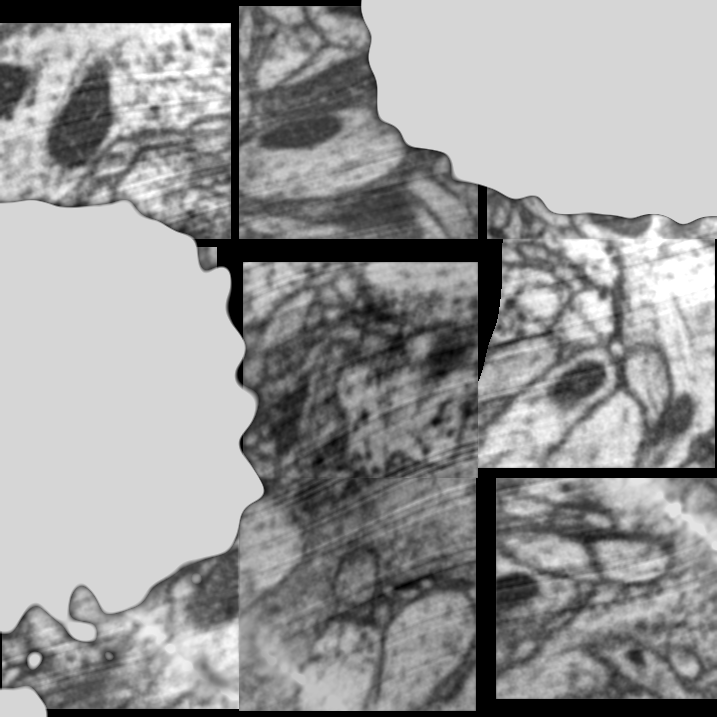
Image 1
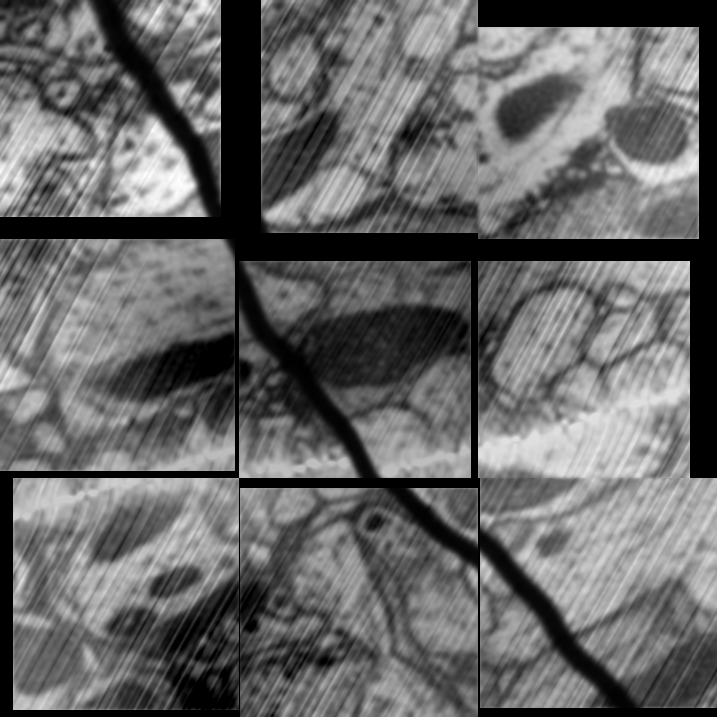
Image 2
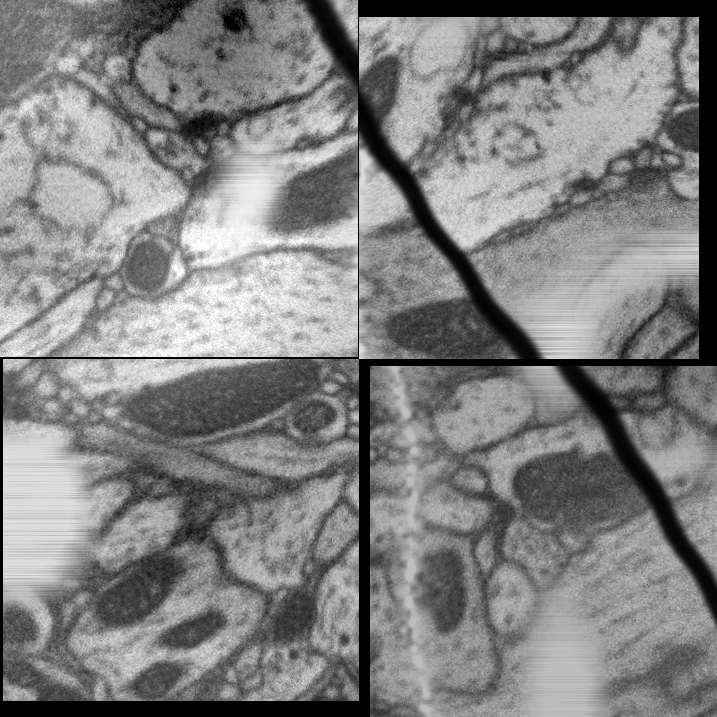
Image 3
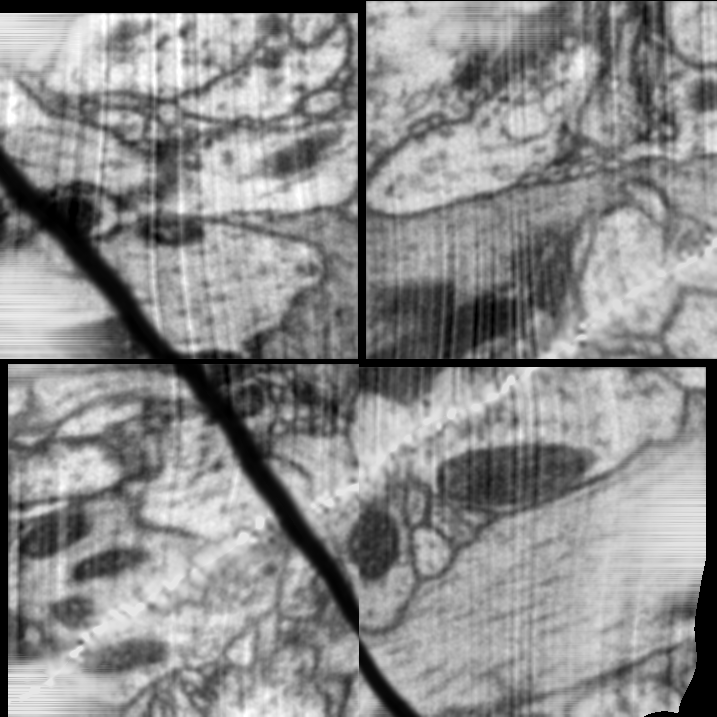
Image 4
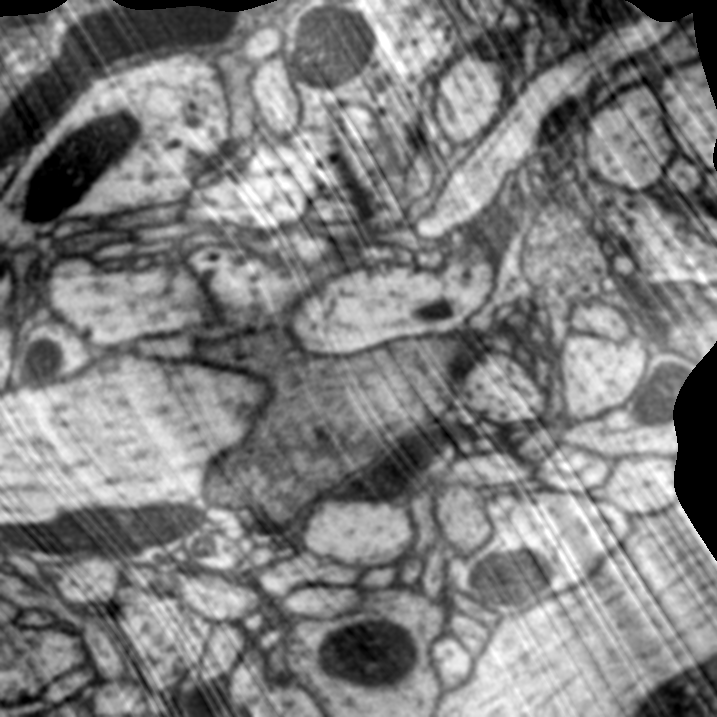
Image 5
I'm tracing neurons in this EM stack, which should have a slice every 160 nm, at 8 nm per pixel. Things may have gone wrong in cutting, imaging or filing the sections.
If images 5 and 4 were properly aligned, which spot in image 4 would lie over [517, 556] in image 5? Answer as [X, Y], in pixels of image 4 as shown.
[523, 453]

